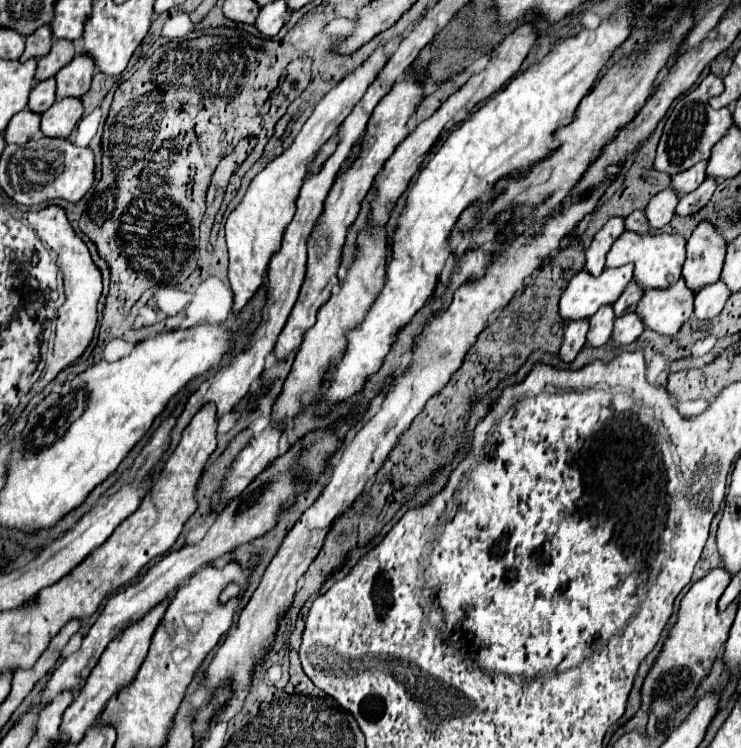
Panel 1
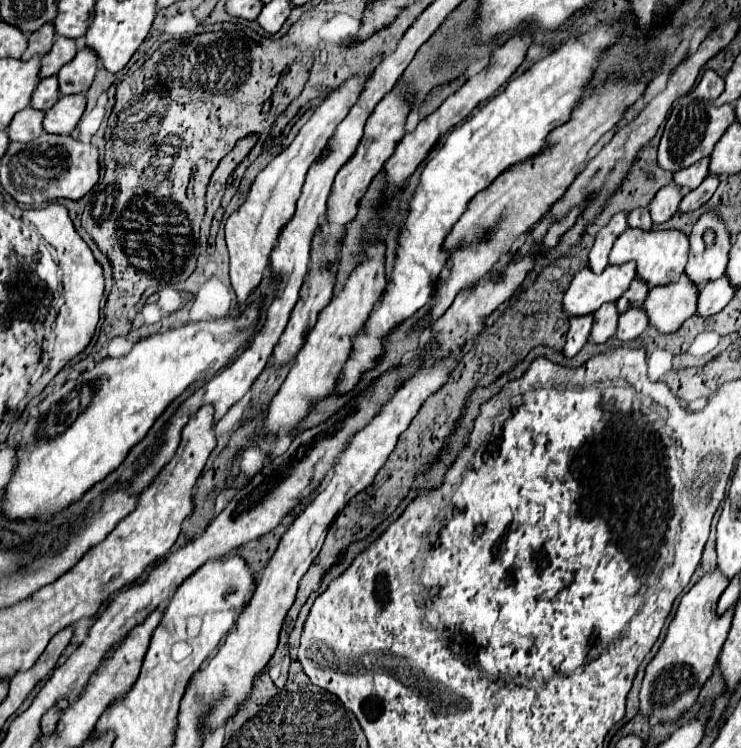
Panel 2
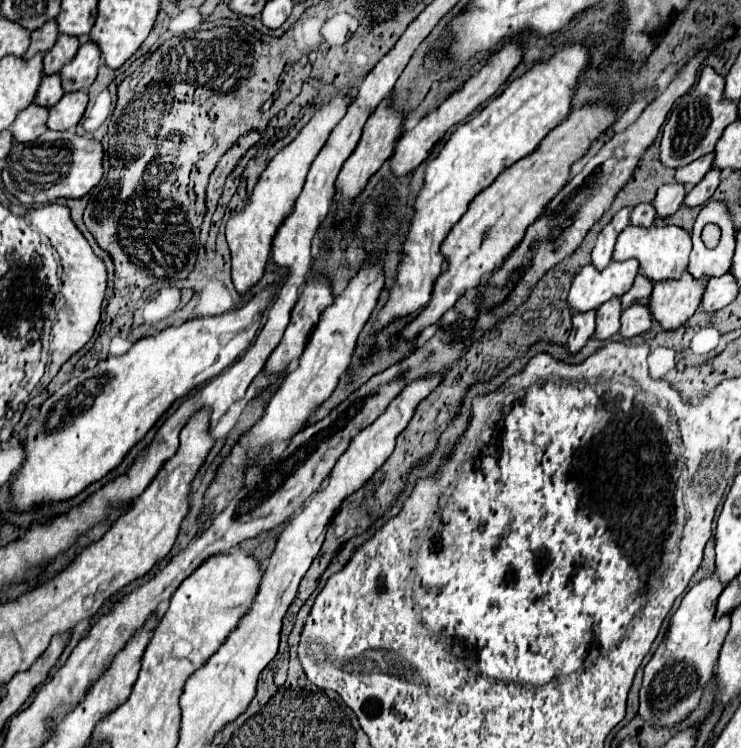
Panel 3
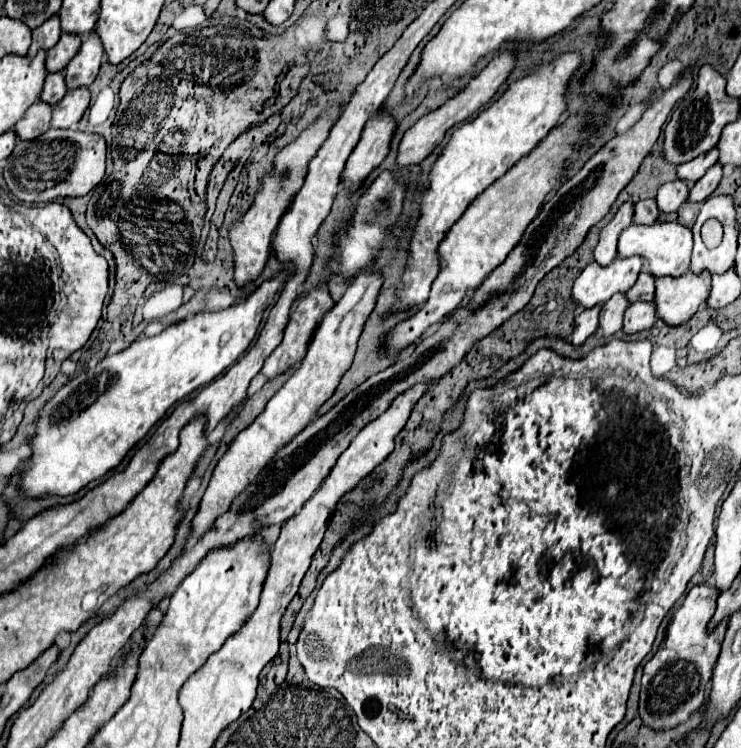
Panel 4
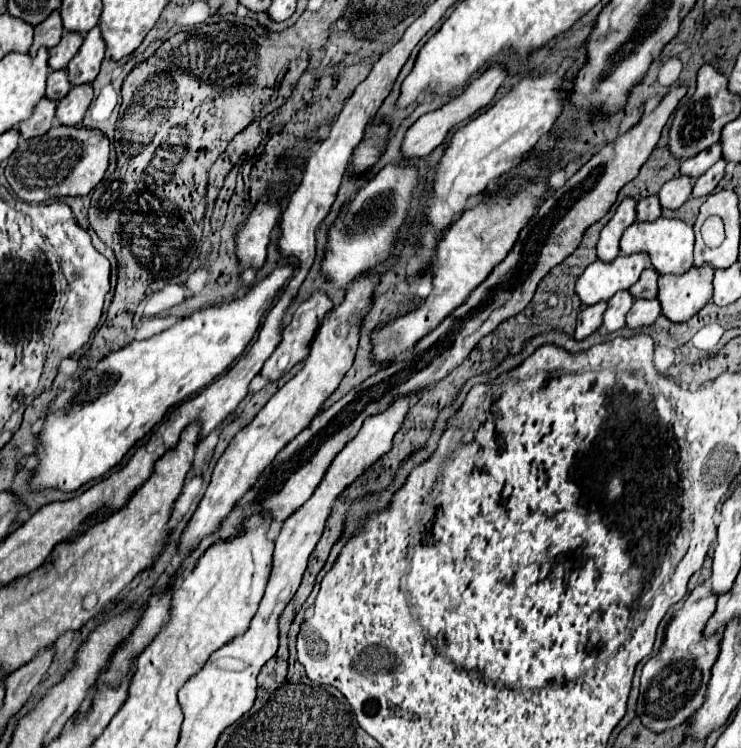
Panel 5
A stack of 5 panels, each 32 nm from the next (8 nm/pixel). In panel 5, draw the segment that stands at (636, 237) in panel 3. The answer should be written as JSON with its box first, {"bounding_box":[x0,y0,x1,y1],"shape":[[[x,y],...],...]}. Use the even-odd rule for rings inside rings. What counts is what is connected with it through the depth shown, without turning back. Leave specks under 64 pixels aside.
{"bounding_box":[620,218,694,274],"shape":[[[658,218],[654,222],[634,222],[628,226],[620,238],[622,254],[646,252],[650,258],[650,268],[660,274],[684,274],[692,268],[692,248],[694,248],[694,230],[678,218]]]}

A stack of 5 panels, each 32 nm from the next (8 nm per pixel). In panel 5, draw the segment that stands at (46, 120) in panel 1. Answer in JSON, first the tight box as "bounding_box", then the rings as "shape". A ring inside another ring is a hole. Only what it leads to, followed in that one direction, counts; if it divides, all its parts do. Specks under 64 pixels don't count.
{"bounding_box":[56,84,92,126],"shape":[[[82,84],[82,86],[70,88],[70,92],[58,102],[56,124],[60,124],[60,126],[80,124],[90,102],[92,102],[92,86]]]}

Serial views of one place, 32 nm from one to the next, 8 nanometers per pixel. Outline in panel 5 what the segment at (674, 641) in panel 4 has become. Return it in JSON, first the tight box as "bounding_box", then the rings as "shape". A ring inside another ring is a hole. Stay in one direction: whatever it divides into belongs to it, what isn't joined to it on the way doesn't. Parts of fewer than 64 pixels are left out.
{"bounding_box":[638,584,724,732],"shape":[[[708,584],[696,586],[682,608],[672,616],[666,638],[660,646],[660,652],[652,656],[642,670],[642,686],[638,698],[638,716],[646,728],[652,732],[664,732],[684,724],[696,708],[704,702],[706,686],[710,680],[710,670],[720,652],[720,640],[724,628],[716,632],[716,636],[706,638],[704,626],[716,610],[716,594]]]}

